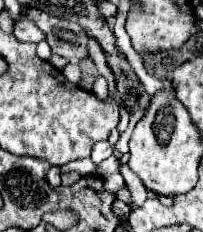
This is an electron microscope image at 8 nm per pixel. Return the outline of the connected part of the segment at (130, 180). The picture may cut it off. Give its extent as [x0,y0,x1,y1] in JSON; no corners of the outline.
[120,164,148,207]

